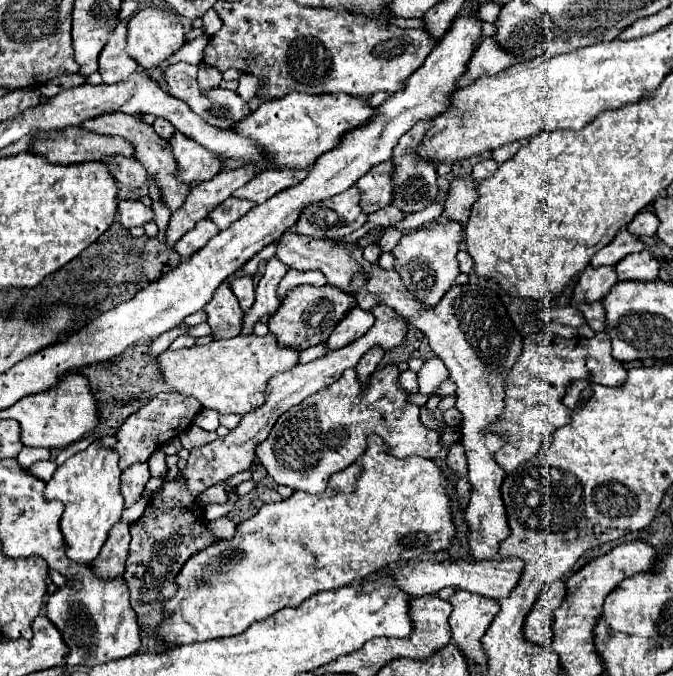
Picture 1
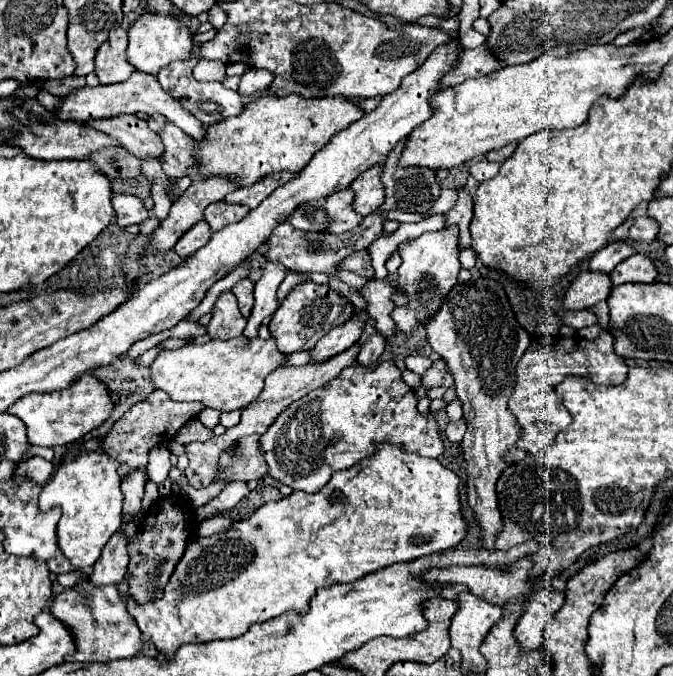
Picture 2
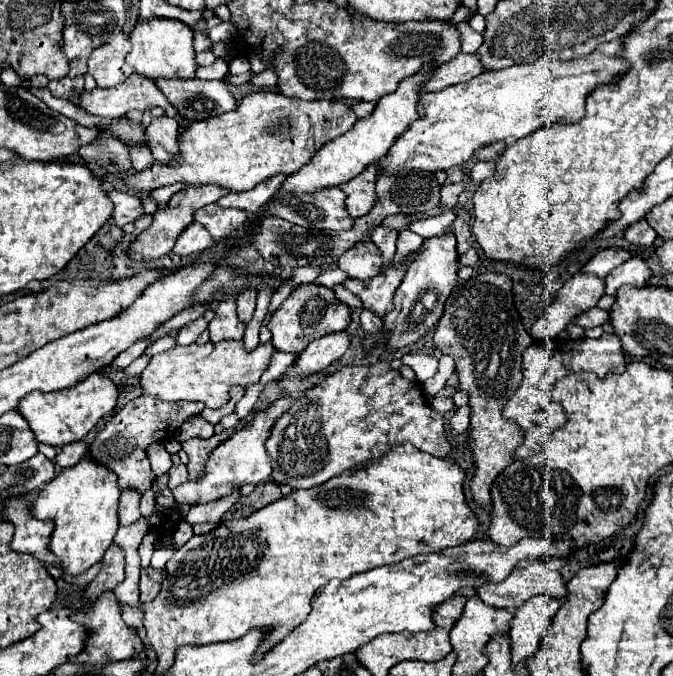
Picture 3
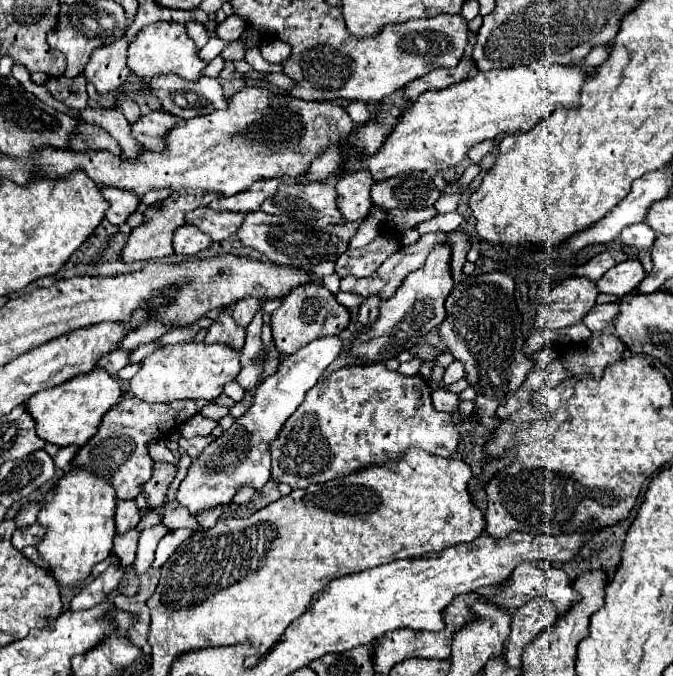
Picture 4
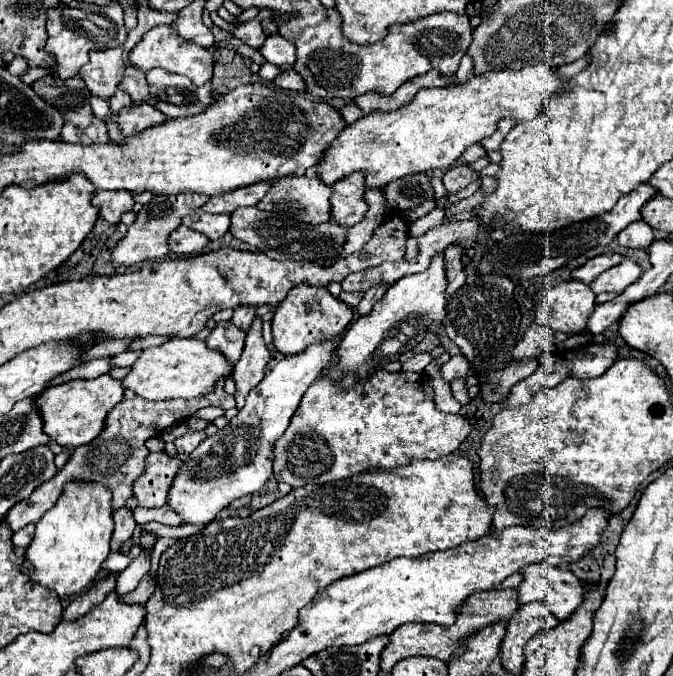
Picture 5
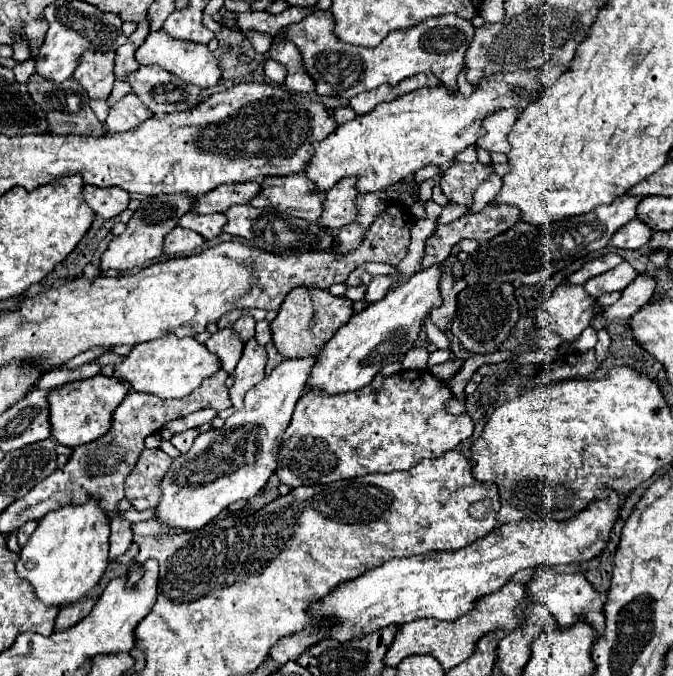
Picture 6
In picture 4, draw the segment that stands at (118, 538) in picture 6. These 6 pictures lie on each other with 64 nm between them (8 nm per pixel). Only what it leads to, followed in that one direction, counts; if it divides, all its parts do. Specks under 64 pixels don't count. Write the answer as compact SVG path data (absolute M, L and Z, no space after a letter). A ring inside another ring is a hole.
M134 500L120 502L116 508L116 534L126 534L128 530L136 528L140 516L138 516L138 506Z

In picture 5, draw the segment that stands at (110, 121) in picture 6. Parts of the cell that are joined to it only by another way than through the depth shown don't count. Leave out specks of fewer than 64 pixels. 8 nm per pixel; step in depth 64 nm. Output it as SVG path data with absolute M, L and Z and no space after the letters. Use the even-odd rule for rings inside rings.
M140 102L140 104L132 104L128 108L122 108L114 116L114 122L118 124L118 128L124 136L132 136L136 132L142 132L148 126L156 126L156 124L160 124L160 120L164 122L166 116L160 114L156 108L152 108L148 102Z

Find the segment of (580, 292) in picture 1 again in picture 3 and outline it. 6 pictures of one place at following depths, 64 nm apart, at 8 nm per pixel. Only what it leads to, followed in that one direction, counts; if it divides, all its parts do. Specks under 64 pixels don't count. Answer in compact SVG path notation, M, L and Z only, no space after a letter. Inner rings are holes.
M574 274L564 282L548 310L536 320L530 334L536 338L556 338L578 314L596 306L604 294L604 280L592 274Z

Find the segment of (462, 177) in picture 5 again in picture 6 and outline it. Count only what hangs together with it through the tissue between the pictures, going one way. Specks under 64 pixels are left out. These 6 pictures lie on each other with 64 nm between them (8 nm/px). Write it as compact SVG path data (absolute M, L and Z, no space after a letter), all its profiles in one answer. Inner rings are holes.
M454 162L440 180L440 188L448 200L470 208L474 204L474 190L494 174L492 164L462 164Z

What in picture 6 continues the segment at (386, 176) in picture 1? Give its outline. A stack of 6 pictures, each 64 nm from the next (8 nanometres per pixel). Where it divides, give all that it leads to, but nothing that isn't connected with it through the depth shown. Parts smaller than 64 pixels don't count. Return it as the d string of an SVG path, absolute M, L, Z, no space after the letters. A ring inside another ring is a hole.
M342 178L334 188L330 188L324 196L324 208L320 214L318 224L324 224L324 228L340 228L354 220L356 216L356 178Z

